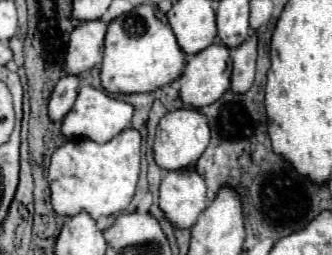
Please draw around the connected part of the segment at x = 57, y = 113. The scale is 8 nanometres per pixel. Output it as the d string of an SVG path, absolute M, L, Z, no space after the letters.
M64 75L50 97L50 105L48 105L48 115L52 121L60 121L64 119L64 115L74 107L76 97L78 97L78 87L80 87L80 77L78 75Z

